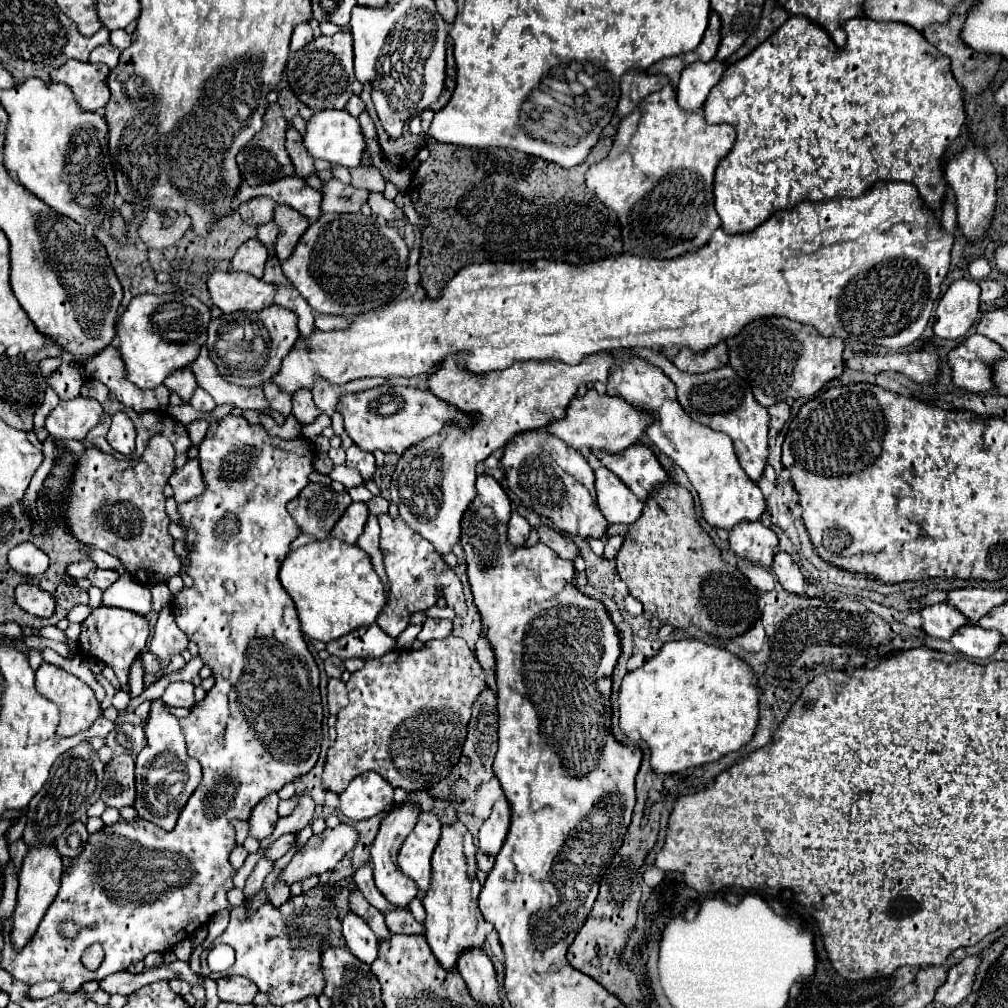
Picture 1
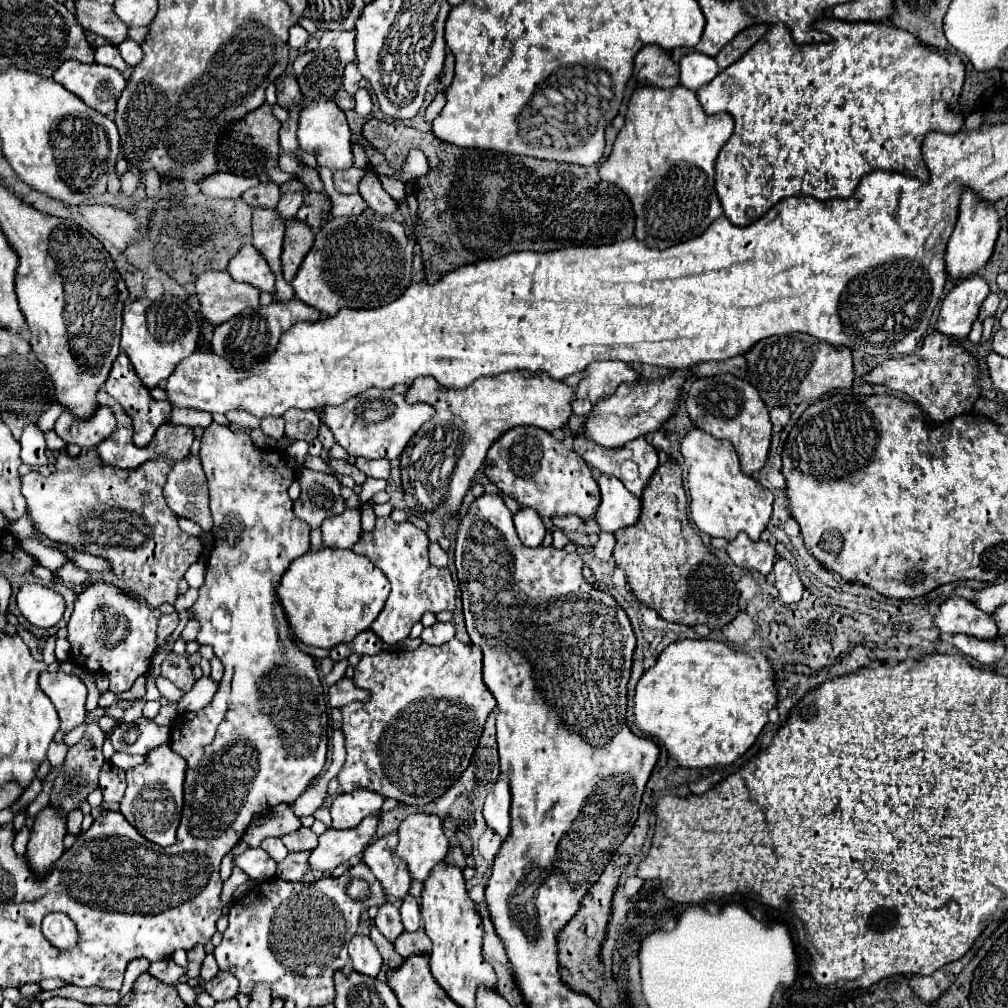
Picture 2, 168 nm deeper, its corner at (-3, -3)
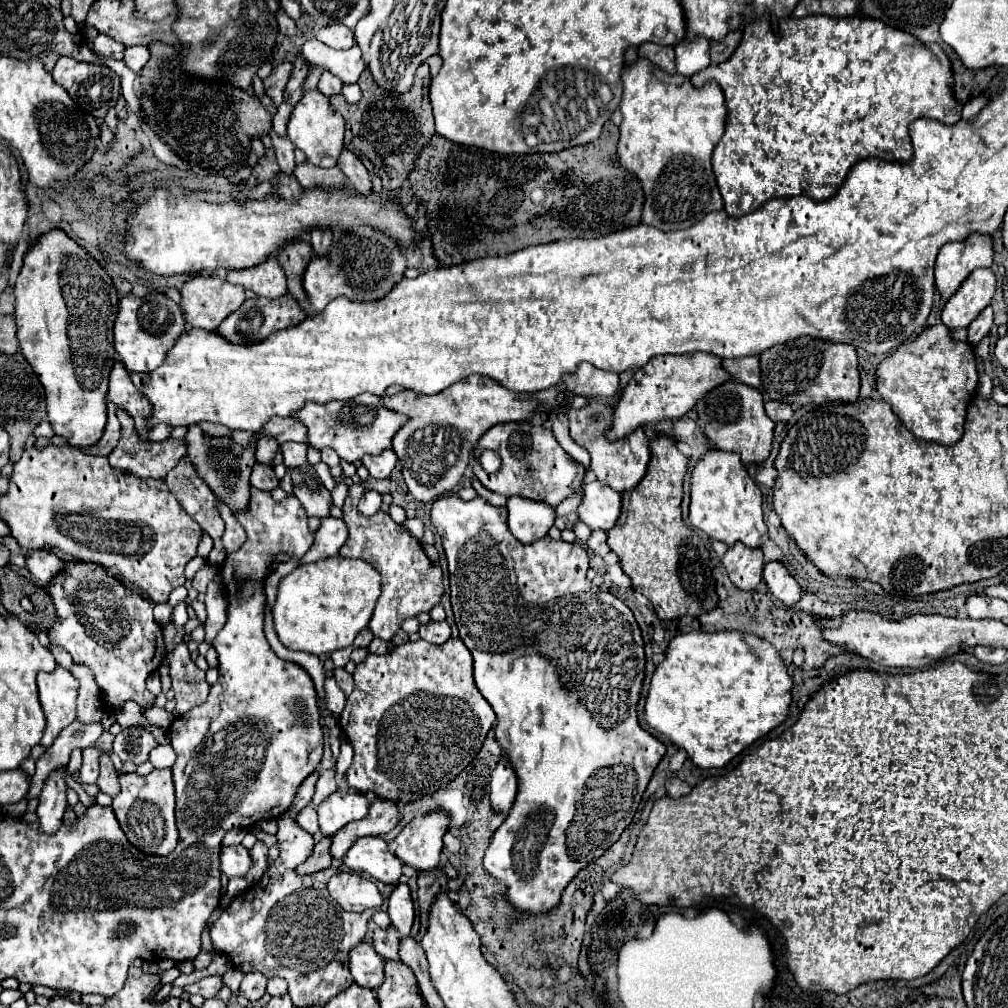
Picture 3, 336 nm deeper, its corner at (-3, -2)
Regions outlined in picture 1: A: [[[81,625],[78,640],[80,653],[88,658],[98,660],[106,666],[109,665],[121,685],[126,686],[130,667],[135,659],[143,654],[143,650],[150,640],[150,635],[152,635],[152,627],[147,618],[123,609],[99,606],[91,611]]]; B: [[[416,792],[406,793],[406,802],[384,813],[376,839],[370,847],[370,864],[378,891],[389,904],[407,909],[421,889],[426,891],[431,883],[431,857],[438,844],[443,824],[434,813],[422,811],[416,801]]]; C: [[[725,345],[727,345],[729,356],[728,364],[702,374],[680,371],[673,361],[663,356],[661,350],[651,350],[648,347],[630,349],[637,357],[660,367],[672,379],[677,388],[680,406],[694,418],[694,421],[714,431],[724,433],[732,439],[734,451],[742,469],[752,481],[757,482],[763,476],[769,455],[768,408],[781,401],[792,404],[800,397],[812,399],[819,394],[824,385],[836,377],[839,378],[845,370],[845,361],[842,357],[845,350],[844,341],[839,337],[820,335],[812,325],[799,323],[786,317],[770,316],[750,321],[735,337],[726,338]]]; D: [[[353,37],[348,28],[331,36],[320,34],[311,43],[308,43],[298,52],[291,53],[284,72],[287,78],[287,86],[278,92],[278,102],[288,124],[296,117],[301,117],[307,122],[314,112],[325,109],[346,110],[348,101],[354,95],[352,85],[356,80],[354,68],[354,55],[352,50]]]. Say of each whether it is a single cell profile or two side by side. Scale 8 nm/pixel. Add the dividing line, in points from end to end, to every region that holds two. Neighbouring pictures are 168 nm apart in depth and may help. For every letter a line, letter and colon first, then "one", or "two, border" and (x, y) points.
A: one
B: two, border (422, 812), (417, 816), (415, 825), (404, 838), (397, 853), (397, 865), (419, 888)
C: two, border (728, 364), (748, 383), (753, 396), (767, 408)
D: two, border (288, 85), (288, 88), (297, 98), (315, 111)

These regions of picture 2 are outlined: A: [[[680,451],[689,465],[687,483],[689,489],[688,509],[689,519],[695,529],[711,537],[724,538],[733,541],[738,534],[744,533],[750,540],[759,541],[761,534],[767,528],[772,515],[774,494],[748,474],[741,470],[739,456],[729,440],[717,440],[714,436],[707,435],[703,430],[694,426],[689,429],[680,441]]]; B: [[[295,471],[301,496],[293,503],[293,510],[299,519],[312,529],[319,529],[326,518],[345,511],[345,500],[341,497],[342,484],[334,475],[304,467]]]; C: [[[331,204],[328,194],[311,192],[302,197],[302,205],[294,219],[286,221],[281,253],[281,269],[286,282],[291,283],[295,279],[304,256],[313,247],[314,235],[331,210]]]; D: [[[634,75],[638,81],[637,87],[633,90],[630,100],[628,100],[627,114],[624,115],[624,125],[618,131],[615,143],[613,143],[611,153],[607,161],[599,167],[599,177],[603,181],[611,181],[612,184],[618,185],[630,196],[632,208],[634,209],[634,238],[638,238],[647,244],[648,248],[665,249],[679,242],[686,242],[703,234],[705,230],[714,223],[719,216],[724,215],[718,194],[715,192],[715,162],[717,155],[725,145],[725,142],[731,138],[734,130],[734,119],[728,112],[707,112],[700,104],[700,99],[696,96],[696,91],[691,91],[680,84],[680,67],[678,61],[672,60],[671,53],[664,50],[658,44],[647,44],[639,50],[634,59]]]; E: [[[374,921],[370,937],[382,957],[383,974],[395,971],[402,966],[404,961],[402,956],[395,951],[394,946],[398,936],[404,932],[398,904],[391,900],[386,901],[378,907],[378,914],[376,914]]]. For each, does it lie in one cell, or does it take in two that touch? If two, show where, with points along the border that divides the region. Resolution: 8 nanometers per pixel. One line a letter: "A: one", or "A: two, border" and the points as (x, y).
A: one
B: one
C: two, border (294, 219), (305, 223), (315, 233)
D: two, border (638, 83), (647, 82), (658, 87), (671, 87), (677, 83), (679, 84)
E: two, border (374, 927), (389, 942), (393, 943)

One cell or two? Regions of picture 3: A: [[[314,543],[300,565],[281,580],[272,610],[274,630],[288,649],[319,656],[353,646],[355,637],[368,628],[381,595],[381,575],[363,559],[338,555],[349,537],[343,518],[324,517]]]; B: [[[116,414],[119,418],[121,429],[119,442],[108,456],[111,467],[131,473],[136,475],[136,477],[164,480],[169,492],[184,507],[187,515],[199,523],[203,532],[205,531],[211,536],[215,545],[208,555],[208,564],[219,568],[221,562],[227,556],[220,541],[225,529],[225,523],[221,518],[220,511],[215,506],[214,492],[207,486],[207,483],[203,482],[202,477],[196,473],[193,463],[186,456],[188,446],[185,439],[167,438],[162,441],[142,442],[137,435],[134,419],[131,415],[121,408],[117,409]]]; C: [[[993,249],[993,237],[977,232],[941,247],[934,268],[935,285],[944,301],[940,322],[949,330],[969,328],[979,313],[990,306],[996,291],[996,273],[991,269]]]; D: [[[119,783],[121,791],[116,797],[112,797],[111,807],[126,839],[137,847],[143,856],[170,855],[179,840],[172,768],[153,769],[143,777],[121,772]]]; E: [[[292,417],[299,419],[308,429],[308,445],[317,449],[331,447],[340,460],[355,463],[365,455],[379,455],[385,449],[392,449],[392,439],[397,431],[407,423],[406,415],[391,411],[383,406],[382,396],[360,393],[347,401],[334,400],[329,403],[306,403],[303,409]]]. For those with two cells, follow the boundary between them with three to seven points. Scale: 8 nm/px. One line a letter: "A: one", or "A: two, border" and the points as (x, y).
A: two, border (337, 555), (334, 554), (301, 564)
B: two, border (185, 456), (166, 473), (164, 480)
C: two, border (990, 268), (975, 268), (960, 283), (956, 291), (944, 301)
D: one
E: one

